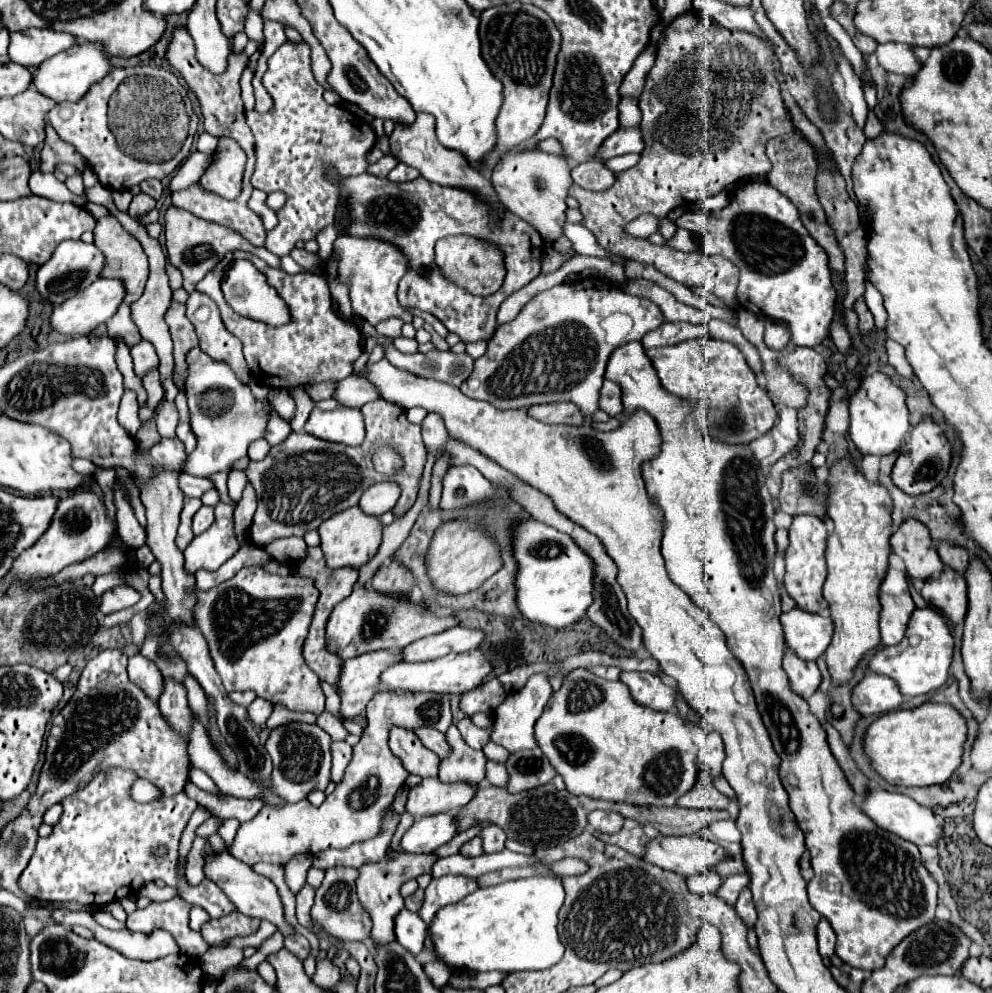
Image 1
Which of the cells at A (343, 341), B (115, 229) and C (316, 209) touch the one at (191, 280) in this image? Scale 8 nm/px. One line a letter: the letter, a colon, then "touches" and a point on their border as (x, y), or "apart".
A: touches (232, 251)
B: apart
C: touches (271, 252)

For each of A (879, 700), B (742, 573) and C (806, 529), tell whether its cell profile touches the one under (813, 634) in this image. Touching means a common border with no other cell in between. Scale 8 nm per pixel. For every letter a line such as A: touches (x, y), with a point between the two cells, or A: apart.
A: apart
B: touches (782, 631)
C: touches (810, 611)

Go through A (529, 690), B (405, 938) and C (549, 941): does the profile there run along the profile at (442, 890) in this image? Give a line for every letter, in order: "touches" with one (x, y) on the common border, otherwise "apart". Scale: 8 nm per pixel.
A: apart
B: touches (422, 920)
C: touches (452, 903)

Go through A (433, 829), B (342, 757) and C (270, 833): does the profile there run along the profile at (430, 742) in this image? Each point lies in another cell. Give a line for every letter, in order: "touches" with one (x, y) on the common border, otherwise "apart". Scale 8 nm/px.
A: apart
B: apart
C: touches (429, 725)

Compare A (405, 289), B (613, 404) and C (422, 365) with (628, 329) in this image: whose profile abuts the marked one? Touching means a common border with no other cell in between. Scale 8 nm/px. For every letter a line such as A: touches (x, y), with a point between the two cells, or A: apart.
A: touches (493, 334)
B: touches (599, 393)
C: touches (473, 367)

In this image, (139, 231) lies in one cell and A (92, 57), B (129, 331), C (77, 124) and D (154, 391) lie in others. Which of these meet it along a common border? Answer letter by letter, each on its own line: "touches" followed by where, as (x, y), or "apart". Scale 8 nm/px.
A: apart
B: touches (134, 322)
C: touches (105, 186)
D: touches (159, 374)

